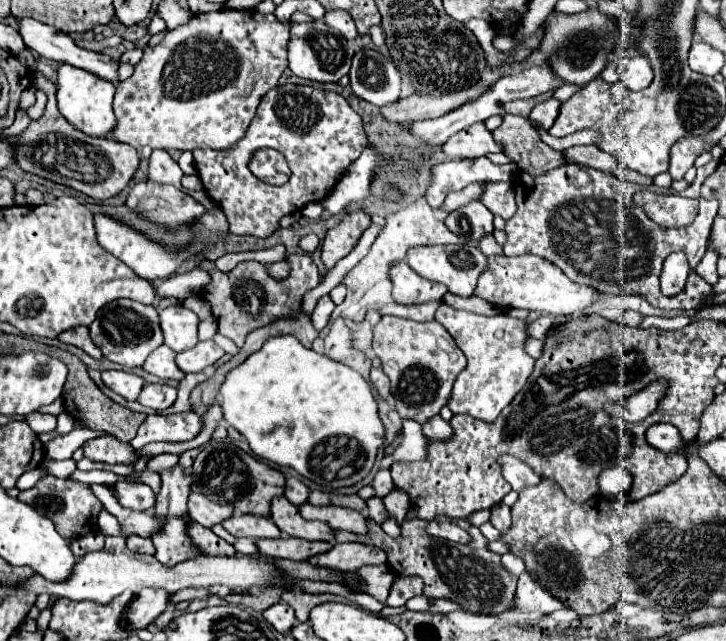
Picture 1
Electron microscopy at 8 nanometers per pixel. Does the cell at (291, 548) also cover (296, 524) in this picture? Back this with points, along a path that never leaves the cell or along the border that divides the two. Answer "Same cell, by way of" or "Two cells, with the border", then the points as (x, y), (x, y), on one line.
Two cells, with the border (284, 535), (286, 537), (290, 536), (293, 538), (307, 539), (308, 541), (320, 540), (334, 542)

